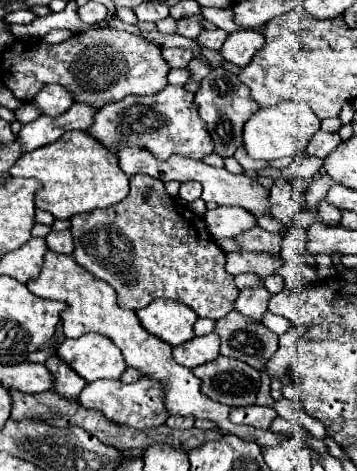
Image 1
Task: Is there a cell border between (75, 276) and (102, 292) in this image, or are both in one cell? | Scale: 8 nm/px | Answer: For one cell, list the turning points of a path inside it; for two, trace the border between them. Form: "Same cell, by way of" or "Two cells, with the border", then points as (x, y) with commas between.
Same cell, by way of (103, 288)

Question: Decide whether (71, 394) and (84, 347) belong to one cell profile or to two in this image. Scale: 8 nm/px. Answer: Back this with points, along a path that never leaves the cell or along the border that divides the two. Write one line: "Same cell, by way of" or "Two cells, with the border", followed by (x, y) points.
Two cells, with the border (55, 354), (58, 359), (61, 359), (61, 362), (65, 363), (65, 366), (71, 367), (87, 383)

